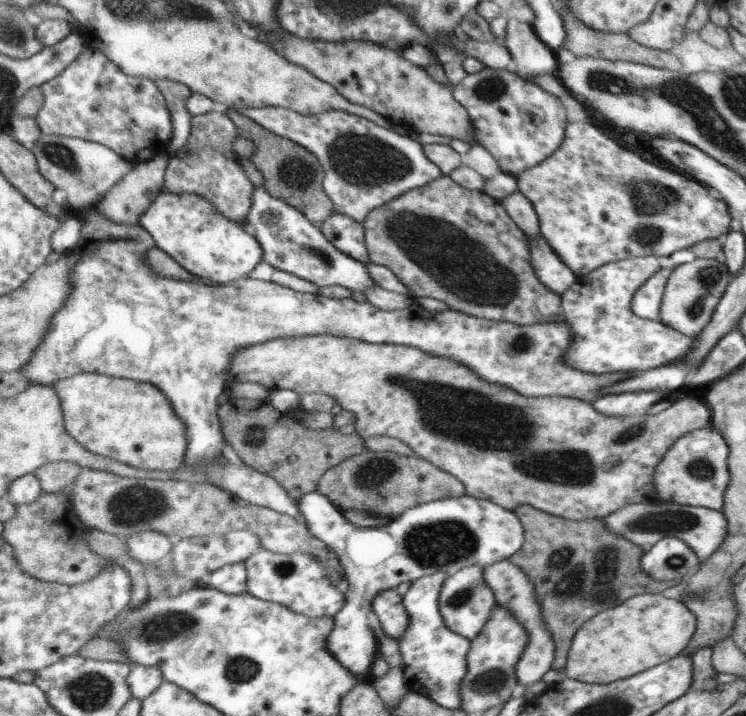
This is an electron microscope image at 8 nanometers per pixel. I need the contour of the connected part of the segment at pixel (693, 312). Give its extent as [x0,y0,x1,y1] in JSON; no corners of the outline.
[659,258,730,337]

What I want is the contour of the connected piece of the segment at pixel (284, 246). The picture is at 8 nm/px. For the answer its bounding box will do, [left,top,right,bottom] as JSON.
[246,187,375,292]

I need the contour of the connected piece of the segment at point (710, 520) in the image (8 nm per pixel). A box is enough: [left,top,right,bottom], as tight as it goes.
[602,501,727,561]

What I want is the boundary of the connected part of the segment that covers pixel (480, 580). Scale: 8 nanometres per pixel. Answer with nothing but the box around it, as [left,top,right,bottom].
[439,566,497,641]

